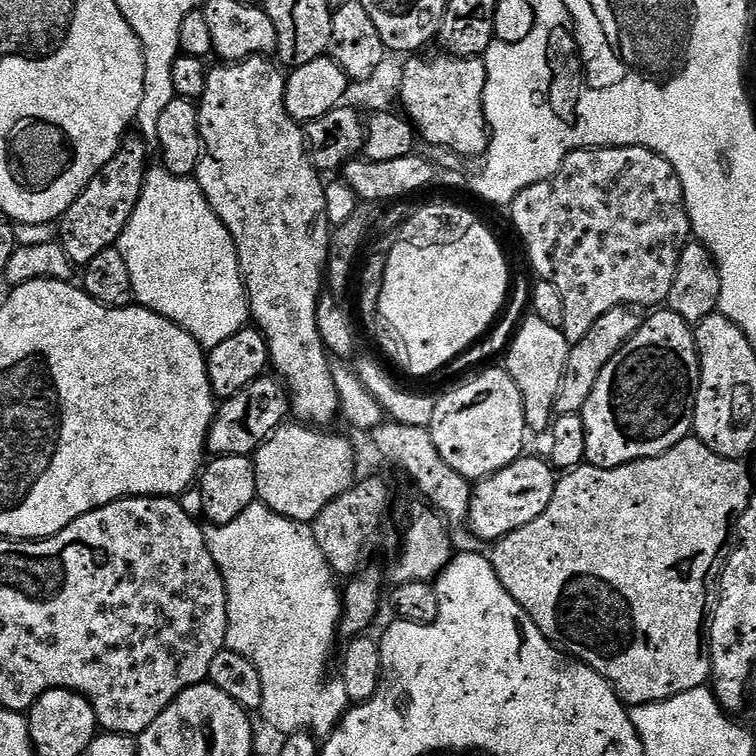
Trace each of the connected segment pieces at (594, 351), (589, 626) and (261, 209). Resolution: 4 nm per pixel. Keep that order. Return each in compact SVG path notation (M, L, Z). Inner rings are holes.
M628 306L615 308L602 314L602 318L598 318L598 322L590 326L582 342L569 347L564 384L560 388L559 396L556 397L556 412L559 415L583 413L586 402L590 398L590 390L594 390L594 382L598 382L598 374L602 374L606 362L610 362L610 358L614 358L614 354L618 354L618 350L622 350L622 346L630 342L630 338L634 338L641 323L642 316L639 311Z
M695 438L678 442L657 456L635 460L617 468L596 469L594 465L585 462L557 479L556 493L550 506L546 506L546 510L542 510L534 522L495 541L493 548L496 549L490 552L494 570L502 586L506 586L510 598L514 598L514 602L526 610L526 614L538 626L538 630L542 630L547 640L551 640L572 659L580 660L602 674L602 678L609 680L625 705L649 704L665 700L674 694L686 694L686 690L703 688L709 683L712 674L710 634L706 627L710 620L710 605L717 595L720 575L737 541L736 527L742 518L742 510L746 510L748 501L754 496L752 476L742 465L740 460L716 457L710 446Z
M255 56L249 60L237 60L235 62L224 62L221 68L212 68L206 78L206 90L198 101L200 110L200 137L204 143L204 150L200 157L200 164L194 173L194 178L200 183L200 188L204 191L204 196L210 202L214 214L226 226L230 238L236 247L238 262L240 263L240 273L244 275L244 288L248 292L248 311L255 327L260 329L260 333L266 338L268 343L268 358L271 367L276 368L275 375L286 385L290 397L290 412L297 421L308 426L328 426L332 419L339 417L340 404L338 391L335 390L334 379L331 378L330 366L328 365L329 351L325 348L322 338L318 334L318 322L316 321L316 311L318 302L326 288L326 269L328 267L328 245L330 243L330 225L326 214L326 187L321 173L316 171L312 165L312 159L308 157L308 142L305 129L301 121L294 119L286 110L286 98L284 97L284 86L286 76L275 63L272 65L271 59Z

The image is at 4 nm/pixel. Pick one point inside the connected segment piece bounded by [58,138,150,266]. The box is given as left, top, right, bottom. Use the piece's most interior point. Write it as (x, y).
(94, 222)

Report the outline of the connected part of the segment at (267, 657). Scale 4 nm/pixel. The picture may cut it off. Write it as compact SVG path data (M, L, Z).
M257 502L246 510L242 510L242 514L238 514L238 518L234 518L234 522L205 527L204 537L208 543L210 554L222 574L228 595L228 629L224 639L227 651L242 654L242 658L250 658L250 662L254 662L258 674L262 677L262 706L259 715L264 716L265 722L274 731L284 732L285 737L293 736L295 732L307 731L320 738L327 737L337 722L343 720L345 712L350 707L344 683L339 678L332 677L331 680L328 677L328 663L332 660L332 647L335 646L336 640L338 641L342 592L339 587L336 589L337 577L334 575L332 567L326 562L326 554L322 554L322 549L318 547L311 527L306 524L299 524L298 521L290 518L282 518L282 514L274 514L274 510L270 510L265 504Z

